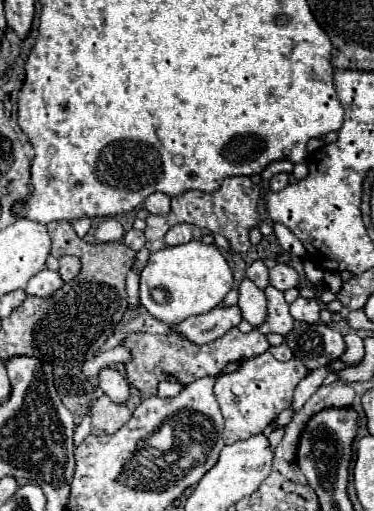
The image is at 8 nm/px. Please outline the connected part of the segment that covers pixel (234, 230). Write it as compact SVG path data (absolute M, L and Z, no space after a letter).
M233 176L233 178L225 178L221 188L217 192L199 192L199 190L189 190L181 196L171 198L171 212L167 216L149 216L147 228L145 228L145 238L147 244L137 252L135 264L127 274L127 294L129 294L129 306L135 308L139 306L139 274L141 270L147 266L147 258L151 256L151 252L165 248L163 236L167 234L167 230L175 224L195 224L199 228L207 228L211 234L221 234L231 242L231 250L233 252L247 252L251 248L249 242L249 230L255 228L259 224L259 212L257 212L257 200L259 200L259 188L251 182L249 176Z

